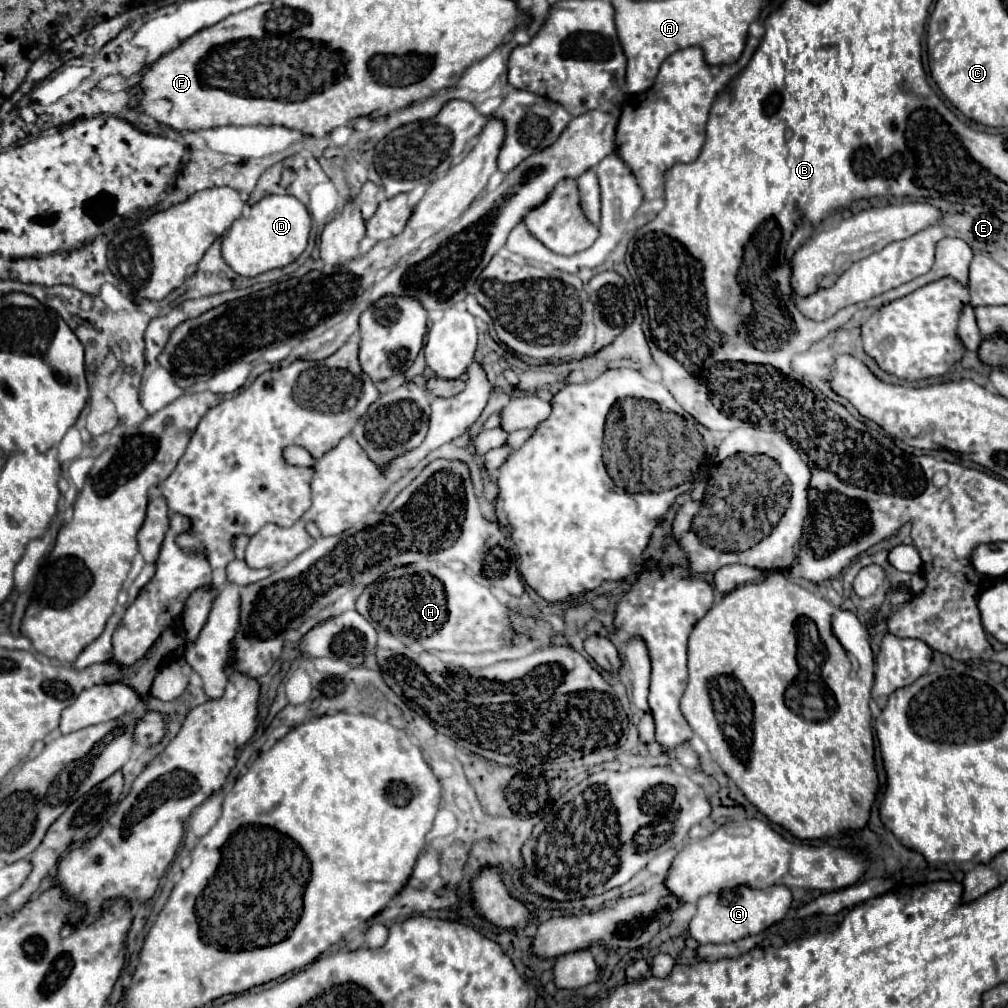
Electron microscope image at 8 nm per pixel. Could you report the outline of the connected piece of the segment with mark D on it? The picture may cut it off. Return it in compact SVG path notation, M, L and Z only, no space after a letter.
M288 195L264 197L250 207L248 217L236 219L230 229L222 235L222 259L244 277L256 277L270 269L290 265L308 245L310 215L306 207Z

